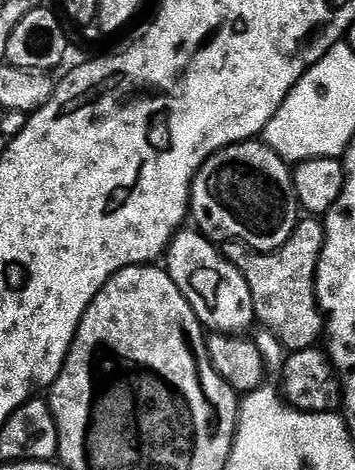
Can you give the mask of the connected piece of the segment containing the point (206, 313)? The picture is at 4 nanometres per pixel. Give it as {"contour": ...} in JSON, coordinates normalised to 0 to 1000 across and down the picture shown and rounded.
{"contour":[[[510,489],[487,506],[468,538],[468,574],[513,617],[524,643],[589,709],[673,715],[724,687],[727,666],[687,581],[631,543],[628,534],[561,491]]]}

